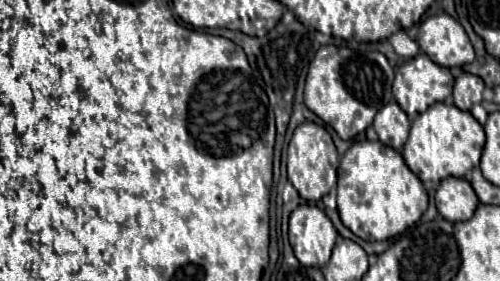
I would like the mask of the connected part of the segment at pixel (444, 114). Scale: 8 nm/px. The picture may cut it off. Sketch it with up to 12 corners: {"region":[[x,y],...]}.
{"region":[[436,102],[412,122],[402,156],[422,182],[464,178],[484,128]]}

